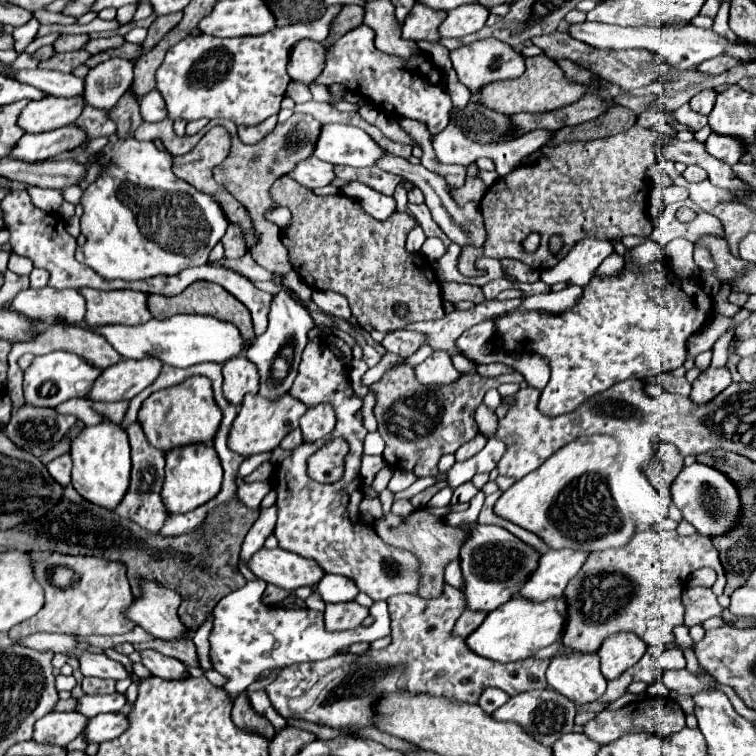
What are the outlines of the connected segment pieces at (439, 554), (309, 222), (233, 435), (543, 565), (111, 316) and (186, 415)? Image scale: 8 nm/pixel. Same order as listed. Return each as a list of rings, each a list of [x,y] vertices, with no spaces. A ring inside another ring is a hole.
[[[416,508],[408,516],[396,516],[396,514],[382,514],[372,524],[374,532],[386,540],[386,544],[394,544],[400,548],[410,548],[420,560],[422,560],[422,584],[420,584],[420,596],[430,600],[442,596],[444,588],[444,568],[448,562],[458,560],[460,546],[468,538],[466,530],[460,526],[446,524],[440,516],[434,516],[428,508]]]
[[[282,176],[278,178],[270,189],[272,199],[279,205],[285,206],[292,212],[292,220],[286,228],[280,230],[280,242],[286,246],[292,268],[300,274],[300,278],[314,290],[330,290],[346,296],[350,310],[360,326],[370,324],[376,330],[392,332],[398,328],[404,328],[410,322],[418,320],[438,320],[444,316],[442,310],[442,296],[438,290],[438,280],[434,276],[434,270],[430,264],[424,264],[428,260],[422,254],[410,254],[404,248],[406,234],[410,228],[416,226],[416,220],[412,220],[406,214],[394,212],[386,222],[380,222],[364,212],[364,208],[344,194],[334,196],[316,196],[310,188],[300,186],[296,180]],[[404,304],[408,308],[406,316],[396,314],[396,306]]]
[[[258,394],[244,396],[244,402],[228,434],[228,448],[246,458],[254,454],[262,454],[262,452],[272,452],[274,448],[278,448],[280,440],[288,432],[298,428],[298,420],[304,412],[306,412],[306,406],[300,400],[294,400],[292,396],[282,396],[282,400],[276,400],[274,404],[270,404],[268,400],[262,400]]]
[[[572,548],[546,552],[540,558],[538,570],[526,580],[520,594],[524,598],[538,600],[538,602],[562,596],[566,584],[578,574],[586,558],[588,558],[588,552],[572,550]]]
[[[82,288],[86,298],[86,322],[90,324],[126,324],[138,326],[152,318],[148,310],[148,296],[134,290],[102,292]]]
[[[192,376],[180,382],[178,386],[170,386],[150,394],[140,408],[138,422],[144,428],[146,438],[156,448],[172,450],[178,446],[194,444],[194,442],[210,442],[214,438],[214,428],[218,428],[222,414],[212,398],[212,384],[206,376]]]

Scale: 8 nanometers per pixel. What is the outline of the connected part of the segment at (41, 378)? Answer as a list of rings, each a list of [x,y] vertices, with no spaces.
[[[50,352],[36,356],[30,368],[24,372],[24,400],[34,406],[58,406],[70,398],[82,398],[90,392],[94,380],[100,376],[100,368],[88,364],[74,352]]]

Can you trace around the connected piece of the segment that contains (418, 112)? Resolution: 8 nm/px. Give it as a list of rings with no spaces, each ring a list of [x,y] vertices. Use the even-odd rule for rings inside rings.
[[[358,26],[350,30],[334,46],[326,48],[326,66],[322,74],[314,80],[314,84],[340,84],[346,90],[358,92],[374,106],[382,108],[392,116],[396,114],[426,124],[432,138],[446,128],[452,110],[452,100],[444,86],[442,70],[436,68],[424,52],[412,54],[410,58],[380,52],[374,46],[374,32],[368,26]]]

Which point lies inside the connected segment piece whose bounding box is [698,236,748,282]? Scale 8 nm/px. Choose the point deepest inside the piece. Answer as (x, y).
(727, 266)

